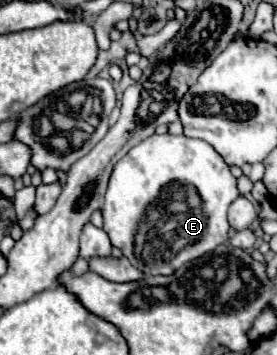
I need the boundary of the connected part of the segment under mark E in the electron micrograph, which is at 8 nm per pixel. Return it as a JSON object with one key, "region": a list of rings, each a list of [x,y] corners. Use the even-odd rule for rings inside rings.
{"region":[[[154,133],[150,139],[144,139],[130,149],[114,165],[102,207],[104,231],[108,233],[112,245],[118,247],[144,275],[172,275],[184,263],[200,259],[228,241],[230,225],[226,211],[238,195],[240,193],[230,167],[206,141],[190,139],[186,135],[174,137],[170,133]]]}

